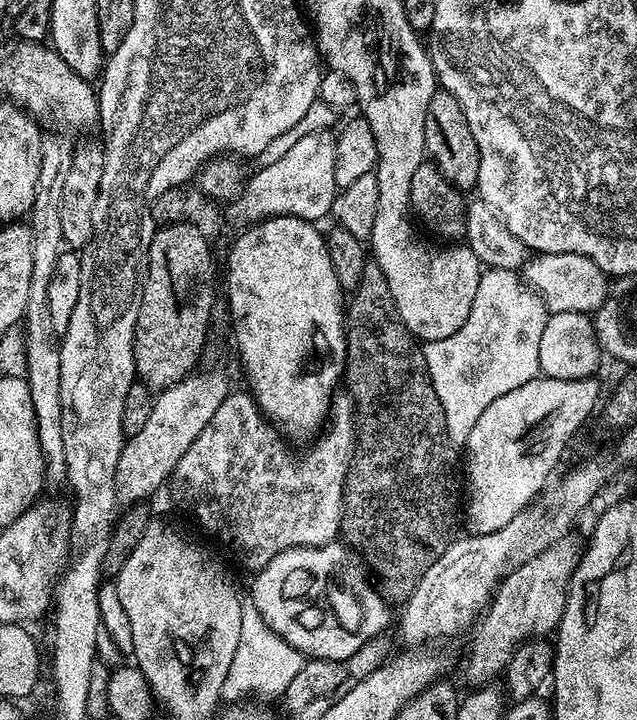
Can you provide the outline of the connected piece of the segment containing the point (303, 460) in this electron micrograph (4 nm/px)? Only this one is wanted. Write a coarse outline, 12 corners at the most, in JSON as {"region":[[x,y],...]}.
{"region":[[247,391],[172,496],[246,567],[340,536],[356,453],[337,395],[300,460]]}

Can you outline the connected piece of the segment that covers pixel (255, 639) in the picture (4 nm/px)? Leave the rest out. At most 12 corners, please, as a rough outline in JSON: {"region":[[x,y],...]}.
{"region":[[258,610],[242,638],[221,701],[283,697],[306,657]]}

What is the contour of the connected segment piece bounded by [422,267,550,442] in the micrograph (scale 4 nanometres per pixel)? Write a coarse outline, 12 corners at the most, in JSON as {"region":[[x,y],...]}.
{"region":[[485,267],[450,338],[423,345],[453,442],[541,375],[549,315],[519,271]]}

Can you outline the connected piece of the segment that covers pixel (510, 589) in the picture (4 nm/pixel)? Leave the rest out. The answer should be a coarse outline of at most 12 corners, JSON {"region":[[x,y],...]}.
{"region":[[576,534],[501,580],[471,629],[464,680],[491,685],[520,644],[555,633]]}

